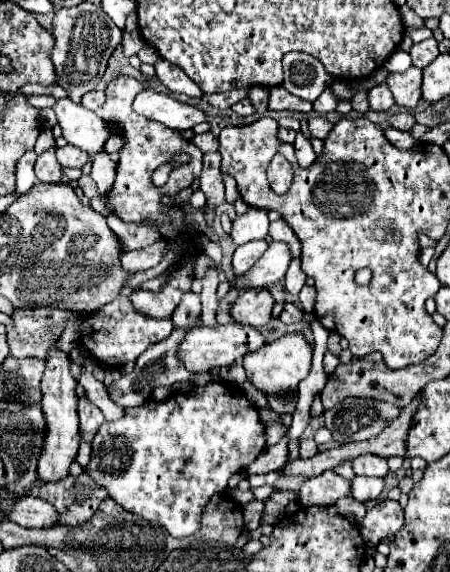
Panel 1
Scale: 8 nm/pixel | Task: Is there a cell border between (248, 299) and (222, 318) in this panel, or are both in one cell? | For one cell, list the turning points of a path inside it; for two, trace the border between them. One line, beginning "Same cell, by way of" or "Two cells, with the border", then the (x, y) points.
Two cells, with the border (236, 323), (236, 320), (233, 318), (233, 316), (231, 316), (231, 308), (233, 307), (235, 300), (239, 297), (240, 291)

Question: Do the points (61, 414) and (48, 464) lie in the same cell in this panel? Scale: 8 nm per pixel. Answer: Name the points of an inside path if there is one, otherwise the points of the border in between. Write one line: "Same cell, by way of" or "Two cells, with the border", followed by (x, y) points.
Same cell, by way of (61, 452)

